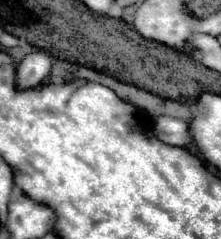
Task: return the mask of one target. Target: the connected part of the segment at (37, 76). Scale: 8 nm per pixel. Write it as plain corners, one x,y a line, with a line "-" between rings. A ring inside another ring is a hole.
48,52
28,54
18,66
18,74
16,74
18,88
32,88
42,80
46,80
52,72
52,64
54,64
54,56

